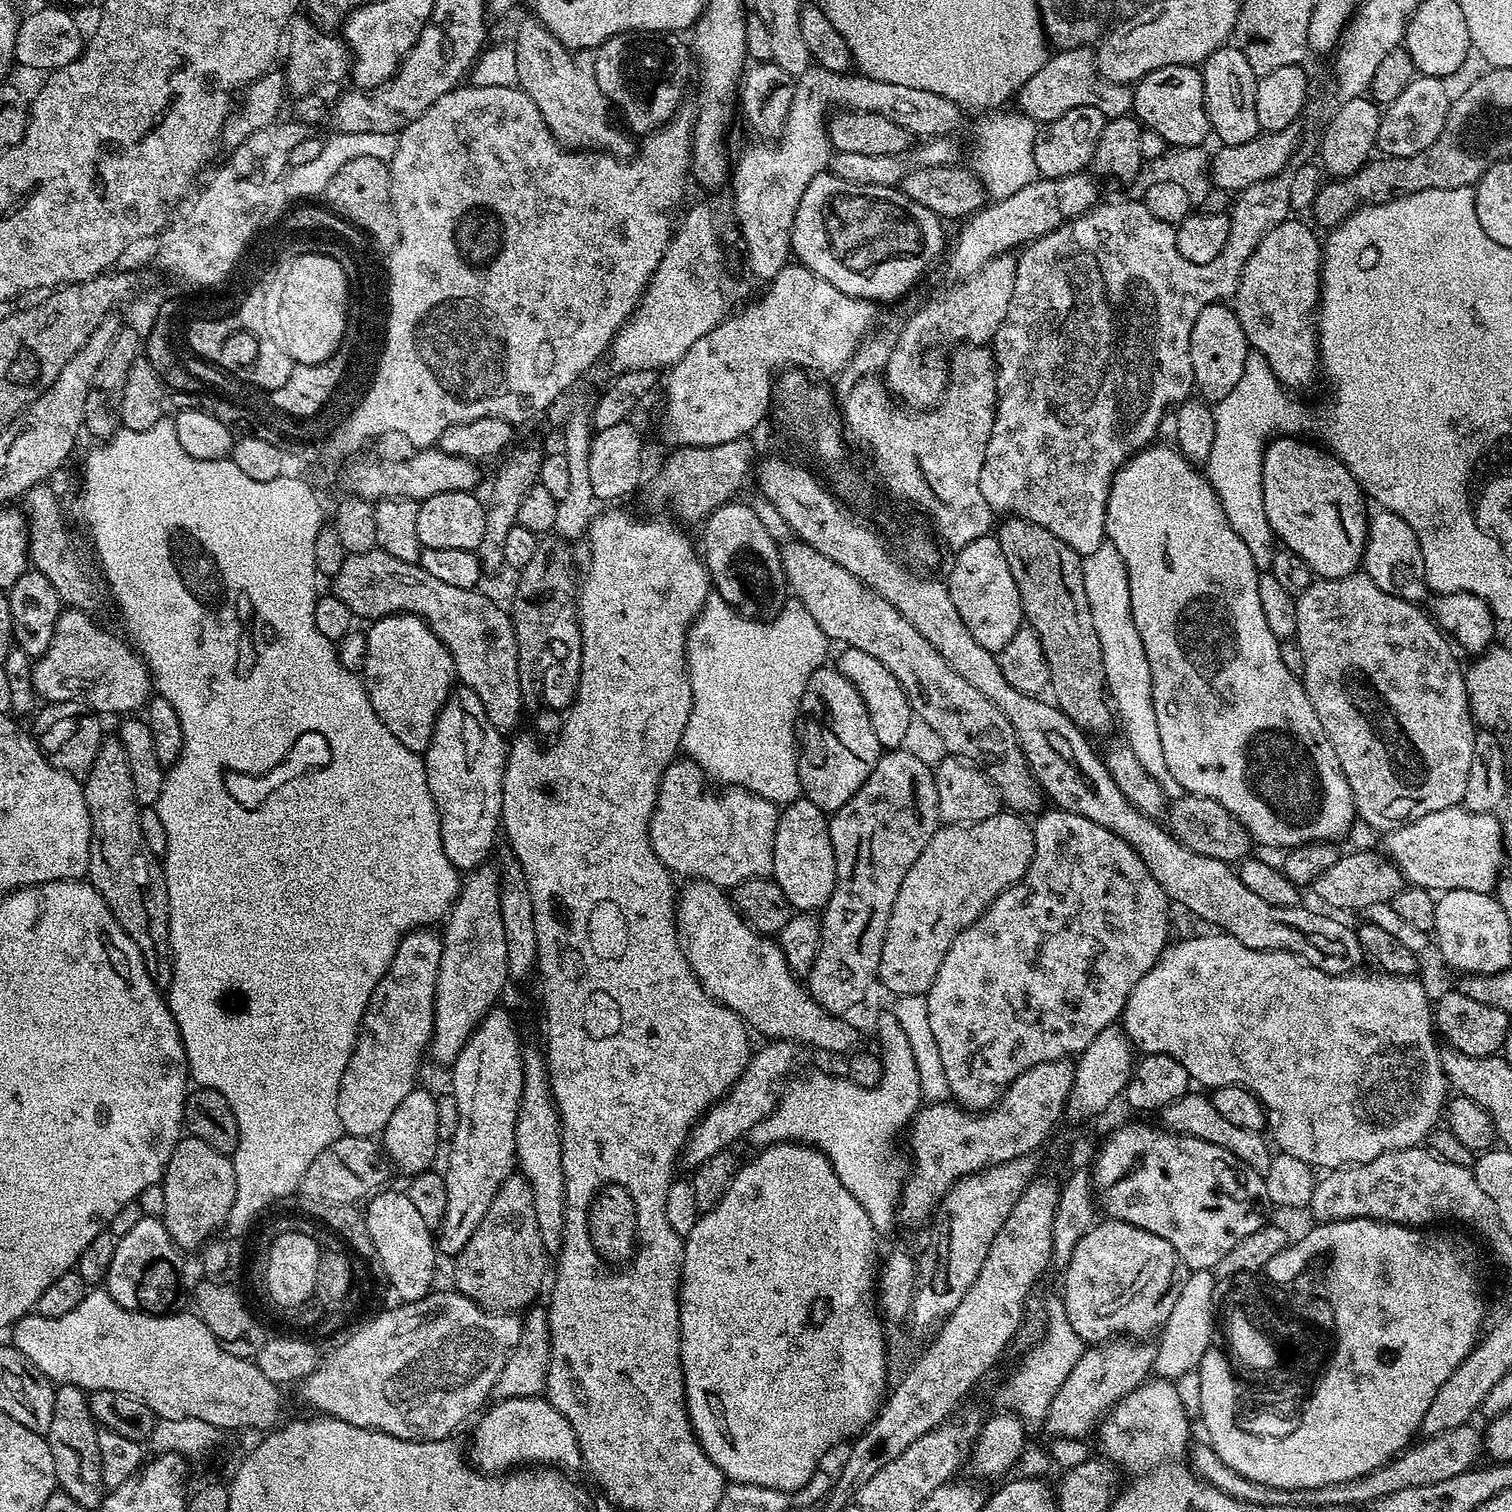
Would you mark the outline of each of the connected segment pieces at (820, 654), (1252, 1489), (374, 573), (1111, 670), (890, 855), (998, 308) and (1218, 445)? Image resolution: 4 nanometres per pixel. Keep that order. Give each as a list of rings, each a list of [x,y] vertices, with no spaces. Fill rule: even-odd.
[[[717,594],[709,595],[708,601],[702,606],[702,610],[696,616],[692,627],[688,630],[688,677],[692,687],[692,709],[690,710],[690,722],[686,722],[686,730],[682,734],[680,747],[687,759],[693,760],[704,771],[709,781],[717,780],[720,786],[735,786],[745,788],[747,792],[758,794],[777,806],[793,804],[801,799],[800,779],[798,778],[798,717],[800,715],[800,699],[802,690],[806,690],[806,682],[810,682],[810,674],[814,670],[825,667],[830,641],[826,634],[822,634],[822,626],[810,618],[810,610],[802,606],[800,601],[792,598],[784,607],[771,618],[753,618],[744,616],[736,611],[732,605]]]
[[[1463,1424],[1439,1432],[1436,1436],[1430,1436],[1422,1440],[1422,1443],[1411,1445],[1396,1459],[1388,1461],[1376,1471],[1371,1471],[1362,1478],[1351,1479],[1350,1482],[1331,1483],[1329,1486],[1303,1488],[1302,1490],[1286,1491],[1281,1488],[1263,1486],[1261,1483],[1250,1482],[1242,1478],[1236,1471],[1226,1466],[1214,1452],[1212,1445],[1201,1442],[1193,1447],[1190,1452],[1190,1467],[1201,1480],[1214,1485],[1223,1493],[1230,1494],[1236,1500],[1256,1505],[1346,1505],[1370,1504],[1373,1500],[1380,1500],[1402,1489],[1417,1488],[1422,1485],[1434,1485],[1456,1477],[1460,1473],[1467,1472],[1479,1460],[1483,1453],[1483,1433],[1476,1430],[1472,1424]]]
[[[379,547],[370,549],[368,553],[354,553],[342,562],[342,570],[331,577],[331,595],[342,598],[346,606],[350,606],[353,617],[368,616],[369,621],[380,620],[383,616],[393,616],[399,612],[409,612],[412,616],[420,616],[438,634],[438,638],[450,650],[456,666],[459,683],[478,694],[478,702],[482,702],[482,710],[486,710],[486,718],[494,730],[502,734],[517,731],[520,716],[524,712],[524,695],[520,689],[518,678],[518,646],[512,625],[512,617],[507,607],[499,608],[488,596],[483,596],[476,588],[449,586],[438,578],[433,578],[427,570],[422,570],[419,563],[407,564],[400,558],[388,554]]]
[[[1106,542],[1082,561],[1084,589],[1102,649],[1104,679],[1118,724],[1124,732],[1123,741],[1133,752],[1142,768],[1162,789],[1165,799],[1173,800],[1185,795],[1184,788],[1174,778],[1166,765],[1159,737],[1157,715],[1154,714],[1152,679],[1146,660],[1145,648],[1134,626],[1130,610],[1128,571],[1118,550]]]
[[[888,750],[870,770],[870,778],[862,782],[858,794],[846,802],[837,812],[831,813],[828,821],[830,838],[834,846],[836,877],[834,894],[830,894],[828,904],[822,910],[820,920],[820,949],[814,966],[806,977],[806,987],[824,1009],[833,1014],[845,1014],[856,1008],[868,996],[872,983],[877,983],[880,974],[882,946],[902,878],[906,870],[914,866],[918,854],[926,850],[932,835],[941,827],[938,814],[938,790],[935,771],[920,756],[909,750]]]
[[[1012,254],[996,256],[986,262],[975,274],[961,279],[961,284],[953,286],[949,292],[941,294],[937,300],[920,308],[904,324],[900,337],[895,337],[893,353],[889,364],[885,366],[888,391],[901,405],[912,410],[931,410],[940,402],[948,386],[947,367],[936,361],[936,347],[939,344],[956,344],[959,340],[968,340],[969,345],[984,346],[995,336],[1010,298],[1014,294],[1017,257]]]
[[[1250,354],[1242,378],[1238,378],[1238,386],[1234,386],[1226,398],[1215,401],[1212,408],[1214,442],[1206,463],[1206,475],[1214,494],[1218,494],[1226,522],[1230,522],[1234,534],[1246,542],[1246,550],[1250,550],[1250,558],[1254,558],[1260,570],[1273,567],[1272,555],[1277,548],[1262,502],[1264,449],[1275,437],[1296,436],[1299,428],[1312,420],[1311,414],[1288,396],[1291,396],[1289,389],[1273,374],[1264,357]]]

